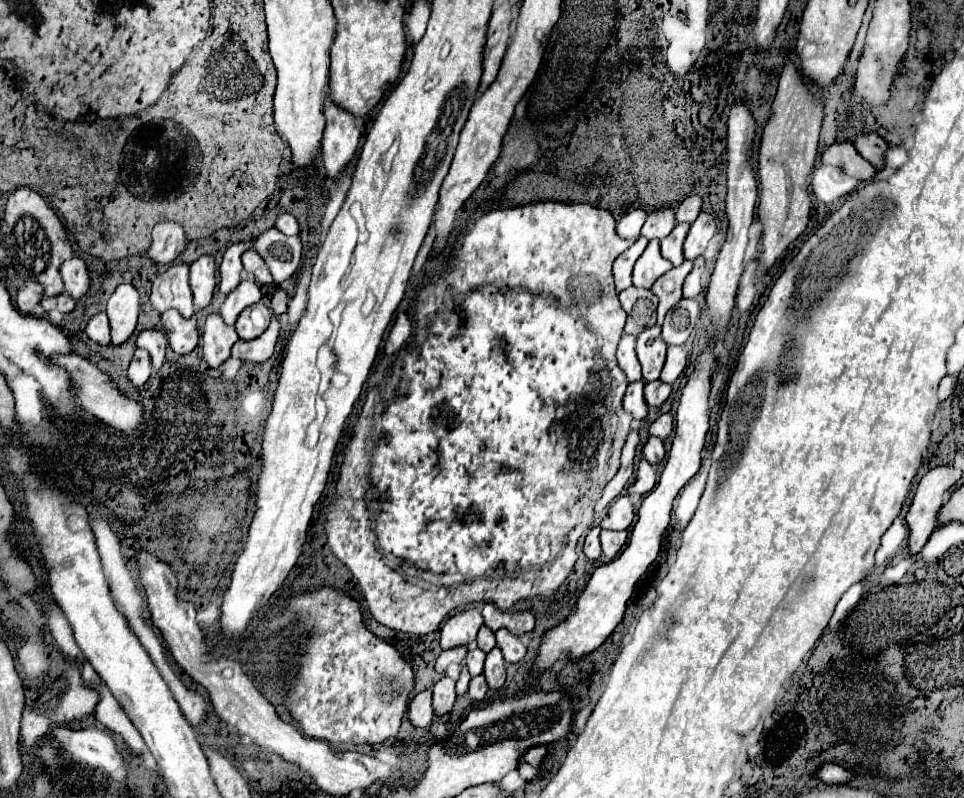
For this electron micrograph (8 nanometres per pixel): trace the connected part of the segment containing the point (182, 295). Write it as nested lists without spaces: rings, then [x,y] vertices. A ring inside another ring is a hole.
[[[174,265],[166,273],[158,275],[152,293],[150,293],[152,307],[160,313],[168,309],[176,309],[182,317],[192,317],[192,293],[188,285],[188,265]]]

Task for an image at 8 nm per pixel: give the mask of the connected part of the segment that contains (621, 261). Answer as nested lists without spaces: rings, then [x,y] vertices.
[[[640,237],[630,249],[626,249],[622,255],[616,257],[614,261],[614,283],[616,283],[616,291],[624,291],[626,287],[632,285],[632,267],[636,263],[636,259],[642,255],[642,251],[646,249],[648,239]]]

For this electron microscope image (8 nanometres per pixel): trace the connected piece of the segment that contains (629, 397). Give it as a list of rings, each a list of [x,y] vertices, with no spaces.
[[[644,381],[630,383],[624,395],[624,409],[634,417],[634,419],[644,419],[648,413],[648,405],[644,401]]]

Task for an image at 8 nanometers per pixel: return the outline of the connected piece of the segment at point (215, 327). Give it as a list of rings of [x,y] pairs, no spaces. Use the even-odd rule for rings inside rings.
[[[208,315],[202,333],[202,349],[204,359],[212,369],[218,369],[230,357],[230,349],[236,341],[238,333],[234,327],[226,325],[220,315]]]

